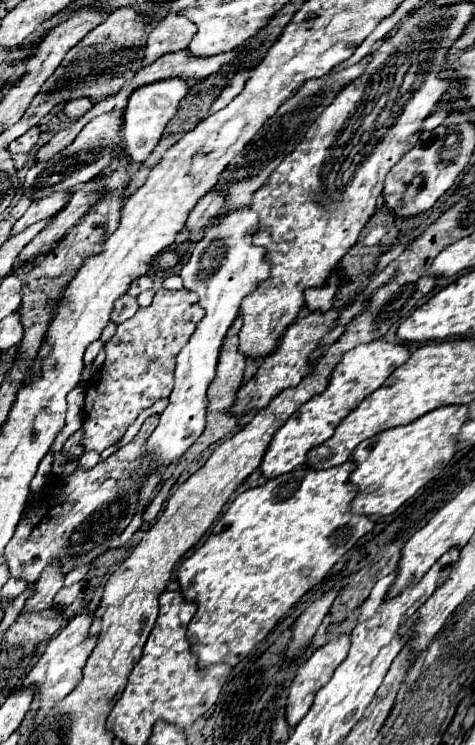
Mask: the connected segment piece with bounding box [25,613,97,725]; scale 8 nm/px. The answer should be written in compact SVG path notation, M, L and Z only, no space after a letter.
M81 613L75 619L71 619L67 623L67 627L63 627L61 633L49 641L45 655L39 659L39 663L25 677L25 687L34 687L41 695L41 707L37 711L35 725L41 723L41 719L45 719L45 715L53 709L53 705L57 701L61 701L69 691L73 691L73 687L81 681L83 667L85 667L91 651L97 645L97 635L93 635L93 637L89 635L91 623L93 623L93 615L87 615L87 613Z

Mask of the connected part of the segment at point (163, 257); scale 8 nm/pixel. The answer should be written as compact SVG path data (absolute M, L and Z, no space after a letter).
M165 251L165 253L161 253L157 259L153 259L153 265L157 265L157 267L161 267L161 269L173 269L175 265L179 263L179 255L175 253L175 251Z

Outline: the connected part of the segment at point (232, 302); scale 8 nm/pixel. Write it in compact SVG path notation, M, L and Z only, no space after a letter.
M249 207L227 211L215 225L211 225L203 233L203 239L195 245L189 261L183 265L179 273L183 277L185 289L199 295L199 303L207 313L197 323L195 333L191 335L187 347L183 347L177 357L175 389L169 397L169 407L161 413L159 425L149 437L147 449L153 453L151 465L145 477L137 475L137 479L133 479L133 483L137 485L141 485L155 469L177 461L205 431L205 407L207 407L205 391L215 375L225 333L239 313L241 299L251 291L255 291L255 287L261 281L265 281L271 271L271 265L265 259L267 251L263 247L253 245L253 235L259 231L257 227L259 227L259 217Z

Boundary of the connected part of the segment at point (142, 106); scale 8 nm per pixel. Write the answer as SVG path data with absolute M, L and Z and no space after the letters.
M167 77L149 85L143 85L139 89L135 89L129 97L129 103L125 107L123 119L125 119L125 127L123 127L123 137L125 137L125 153L131 161L145 161L151 151L155 149L155 145L159 143L167 123L173 119L173 115L177 113L179 101L191 91L191 87L197 83L197 79L185 79L185 77Z

